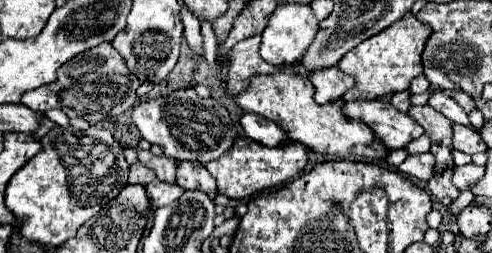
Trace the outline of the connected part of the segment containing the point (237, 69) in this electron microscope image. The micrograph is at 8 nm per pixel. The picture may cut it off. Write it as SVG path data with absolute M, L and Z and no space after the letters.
M261 35L245 39L233 47L233 53L229 53L229 81L227 81L227 95L233 97L249 85L249 77L253 75L267 75L275 73L277 69L289 69L289 67L275 67L261 59L259 55Z

